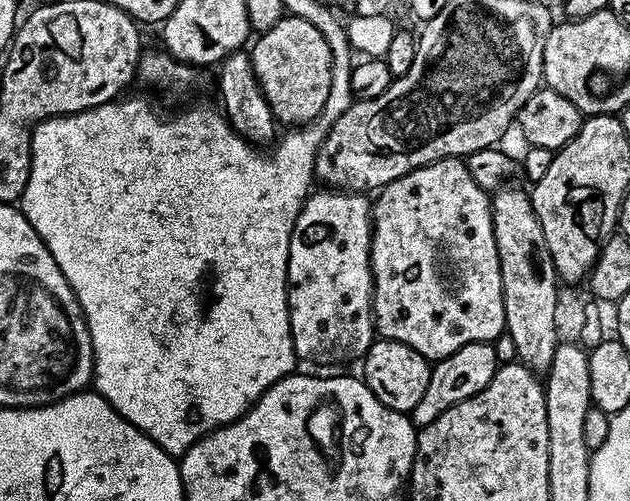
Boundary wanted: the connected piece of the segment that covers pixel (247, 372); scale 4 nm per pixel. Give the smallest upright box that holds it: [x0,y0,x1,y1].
[19,41,355,458]

